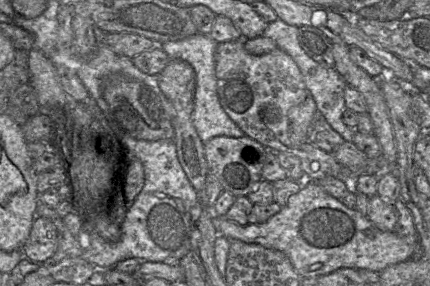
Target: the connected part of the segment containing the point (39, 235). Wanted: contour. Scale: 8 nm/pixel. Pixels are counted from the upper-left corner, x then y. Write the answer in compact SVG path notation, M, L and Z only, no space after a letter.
M36 217L30 235L21 251L25 258L42 264L50 259L57 248L55 225L44 217Z

